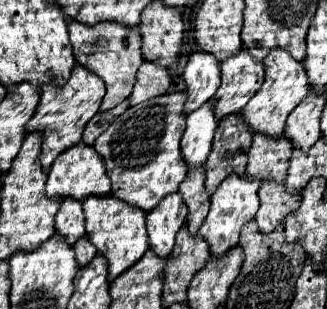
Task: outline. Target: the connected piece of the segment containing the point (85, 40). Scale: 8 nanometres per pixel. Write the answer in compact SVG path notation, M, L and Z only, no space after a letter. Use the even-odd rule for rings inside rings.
M69 21L69 37L73 43L75 59L81 67L95 73L103 79L107 93L101 103L101 113L117 107L121 101L125 101L135 85L135 73L139 65L143 63L141 55L141 35L139 29L127 29L119 23L99 23L97 27L85 27L83 23L71 23Z

